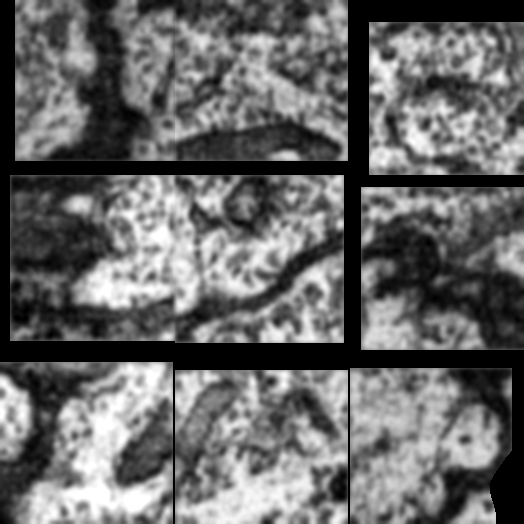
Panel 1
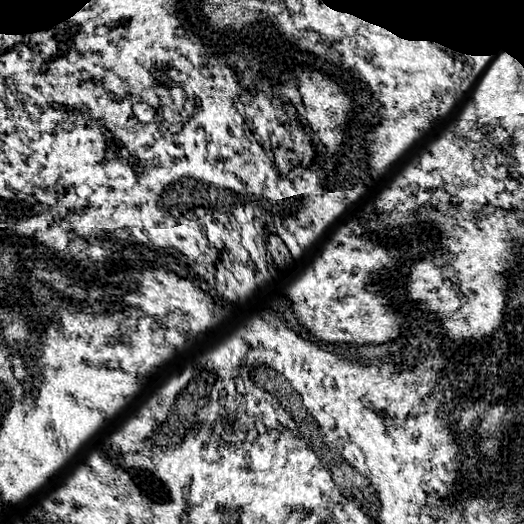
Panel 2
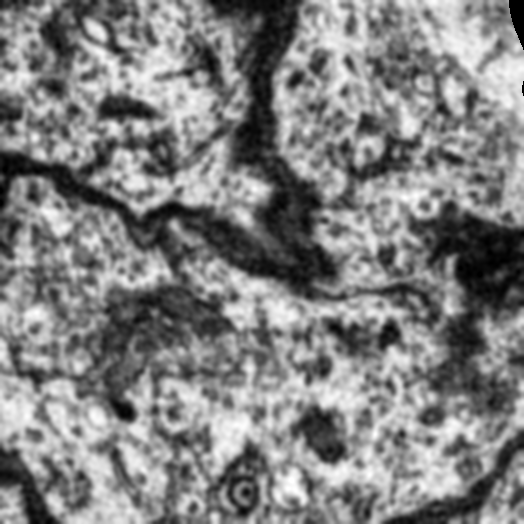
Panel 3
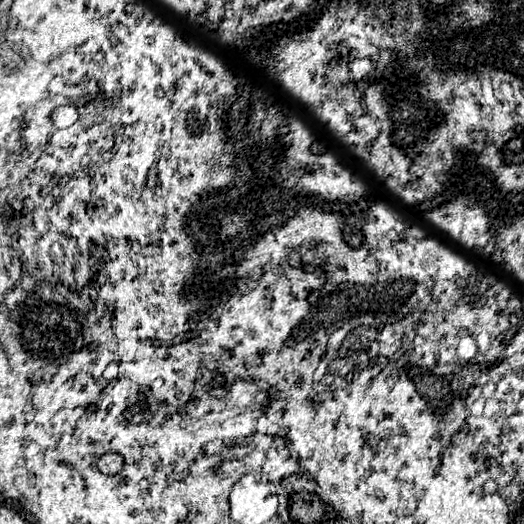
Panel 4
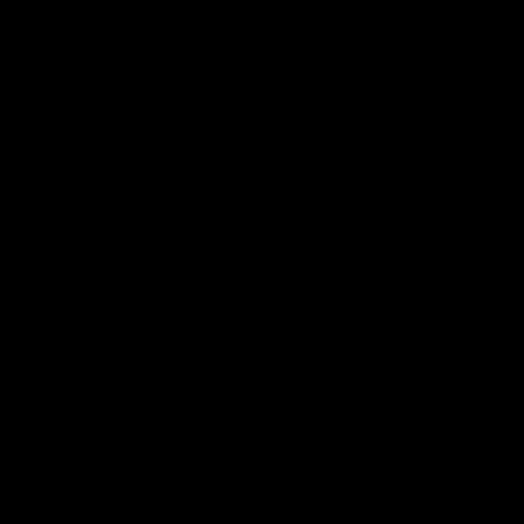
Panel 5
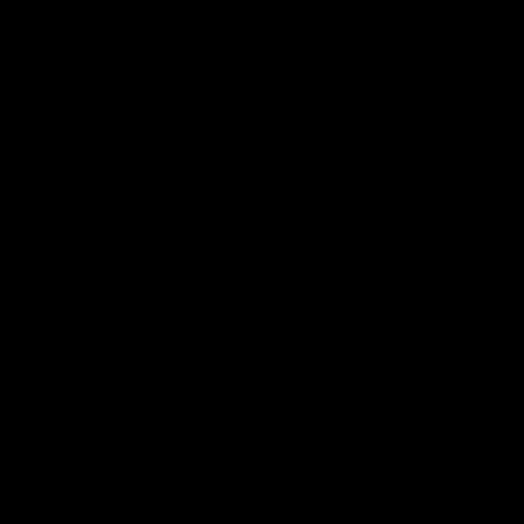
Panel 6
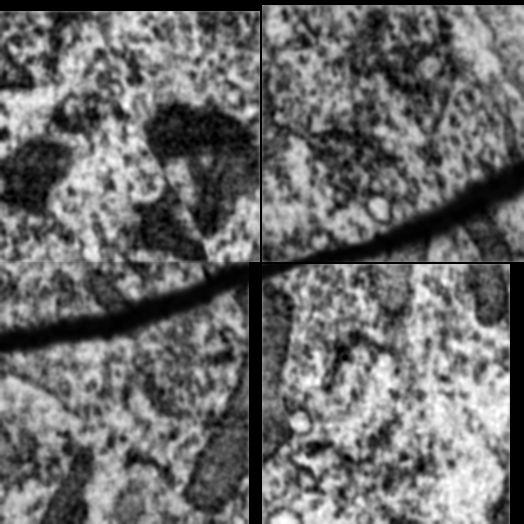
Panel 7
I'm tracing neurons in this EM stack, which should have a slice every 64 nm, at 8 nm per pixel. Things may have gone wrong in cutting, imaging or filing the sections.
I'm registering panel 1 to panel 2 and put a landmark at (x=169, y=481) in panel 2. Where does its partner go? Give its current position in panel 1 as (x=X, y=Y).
(x=331, y=476)

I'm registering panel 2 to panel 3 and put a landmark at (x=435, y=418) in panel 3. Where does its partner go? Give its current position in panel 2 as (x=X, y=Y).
(x=464, y=516)

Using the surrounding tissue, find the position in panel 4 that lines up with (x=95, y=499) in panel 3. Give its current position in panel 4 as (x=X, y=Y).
(x=461, y=495)

